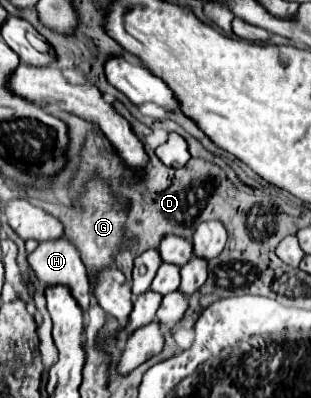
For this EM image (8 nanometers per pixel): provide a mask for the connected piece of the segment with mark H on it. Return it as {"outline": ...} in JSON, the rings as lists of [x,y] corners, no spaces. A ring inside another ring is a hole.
{"outline":[[[67,239],[41,241],[39,247],[29,253],[29,263],[35,275],[45,281],[45,285],[63,283],[69,285],[73,297],[83,311],[89,307],[89,277],[79,249]]]}

